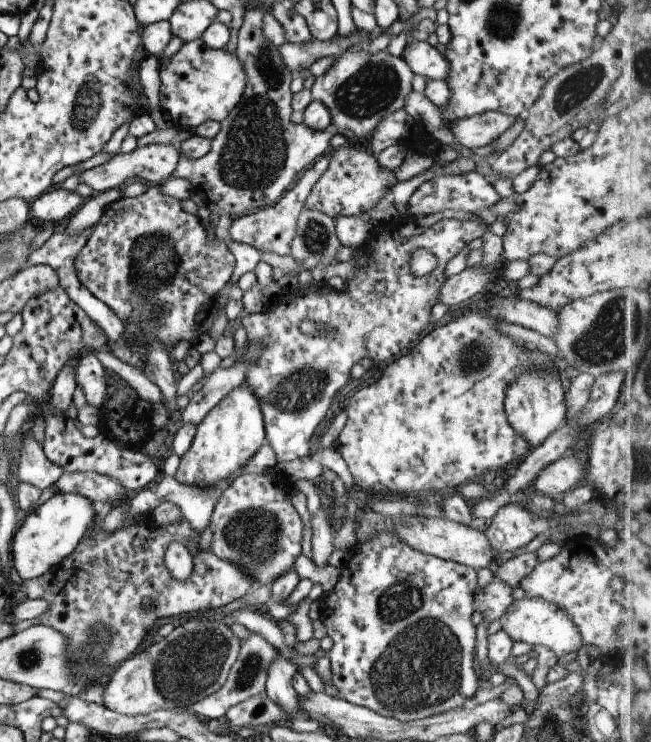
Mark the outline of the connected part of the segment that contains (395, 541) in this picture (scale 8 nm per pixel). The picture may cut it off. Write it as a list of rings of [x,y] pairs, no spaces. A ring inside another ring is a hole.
[[[384,532],[374,538],[356,544],[351,550],[347,561],[340,567],[340,575],[331,592],[322,600],[326,607],[326,614],[322,620],[326,625],[327,636],[332,640],[332,648],[327,652],[331,662],[332,684],[340,690],[342,699],[353,705],[358,705],[383,717],[392,717],[400,722],[414,722],[424,720],[436,714],[450,712],[454,708],[462,708],[466,700],[475,696],[480,687],[480,675],[474,670],[474,652],[476,652],[476,627],[472,623],[474,614],[474,588],[477,586],[476,571],[473,568],[458,564],[457,562],[442,560],[429,554],[422,554],[410,548],[400,538]]]

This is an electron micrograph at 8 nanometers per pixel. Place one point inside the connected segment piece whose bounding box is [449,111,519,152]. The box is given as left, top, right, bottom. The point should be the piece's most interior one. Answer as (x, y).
(476, 131)

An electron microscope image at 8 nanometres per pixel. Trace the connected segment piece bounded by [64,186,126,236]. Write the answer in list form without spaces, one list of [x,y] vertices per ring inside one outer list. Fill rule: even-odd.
[[[126,186],[114,188],[114,190],[107,190],[88,200],[88,202],[83,204],[76,214],[74,214],[74,217],[70,219],[64,234],[72,236],[72,234],[78,234],[78,232],[84,232],[86,228],[94,228],[102,214],[106,211],[106,208],[124,197],[125,187]]]

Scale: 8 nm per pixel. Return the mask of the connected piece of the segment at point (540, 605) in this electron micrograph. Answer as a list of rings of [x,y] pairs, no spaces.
[[[530,597],[514,600],[504,616],[506,616],[506,621],[505,624],[502,623],[502,630],[512,638],[513,643],[525,642],[531,644],[534,648],[548,646],[557,658],[564,656],[564,654],[570,654],[570,652],[577,652],[582,646],[578,628],[570,620],[566,610],[562,610],[556,604],[550,604],[546,600]]]

